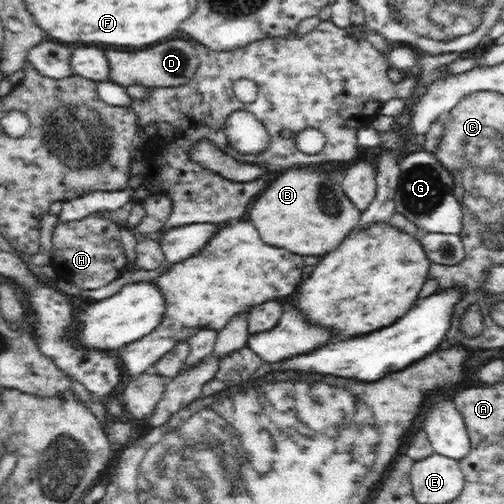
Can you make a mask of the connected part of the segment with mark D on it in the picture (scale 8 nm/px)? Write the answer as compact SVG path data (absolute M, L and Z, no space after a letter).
M172 40L156 42L156 46L144 46L140 52L106 52L110 62L109 80L120 86L142 85L150 89L175 87L186 84L197 72L199 56L192 42Z

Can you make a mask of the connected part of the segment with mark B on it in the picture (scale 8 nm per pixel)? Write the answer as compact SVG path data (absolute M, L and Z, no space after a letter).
M295 166L284 174L276 174L266 186L266 190L256 198L250 208L250 222L258 229L260 238L270 246L286 248L300 256L324 256L332 252L360 224L362 211L356 209L352 201L342 191L340 181L332 179L320 168Z

